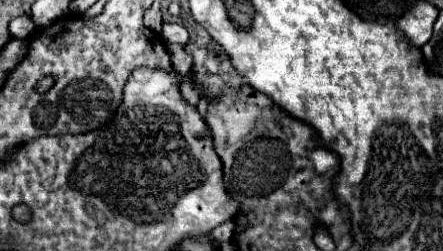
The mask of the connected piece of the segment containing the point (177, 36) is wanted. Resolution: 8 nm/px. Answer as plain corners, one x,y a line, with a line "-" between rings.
164,23
162,25
162,41
166,45
172,45
172,43
186,45
188,43
188,29
182,23

